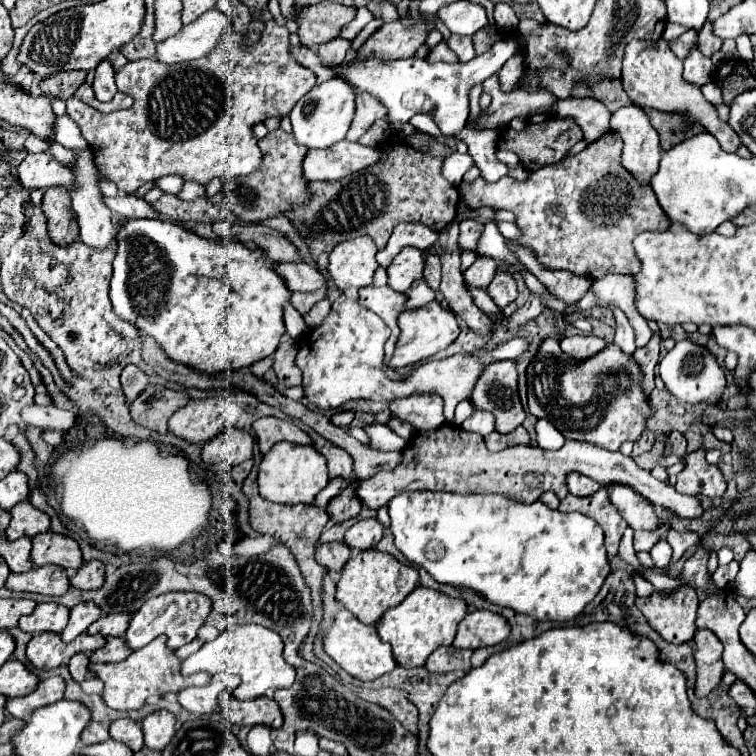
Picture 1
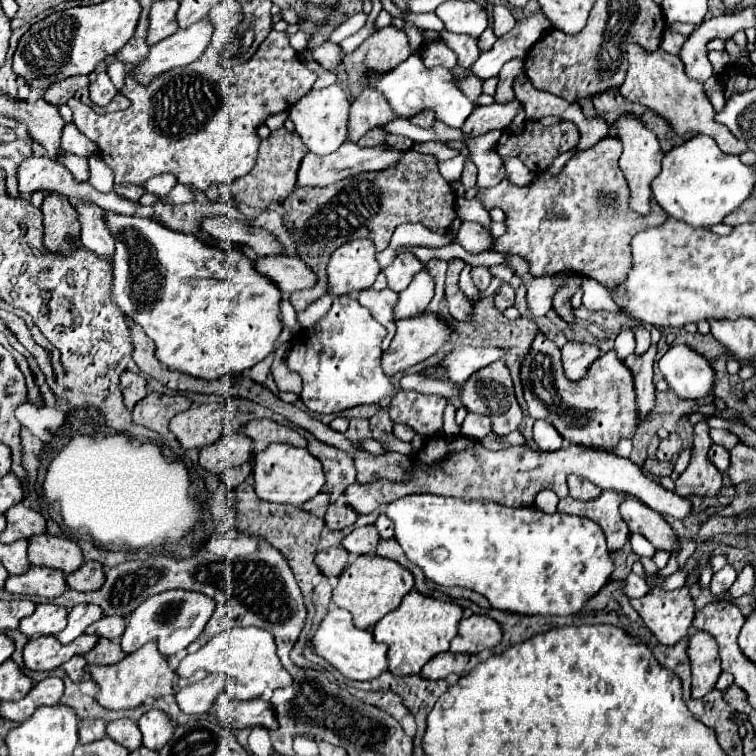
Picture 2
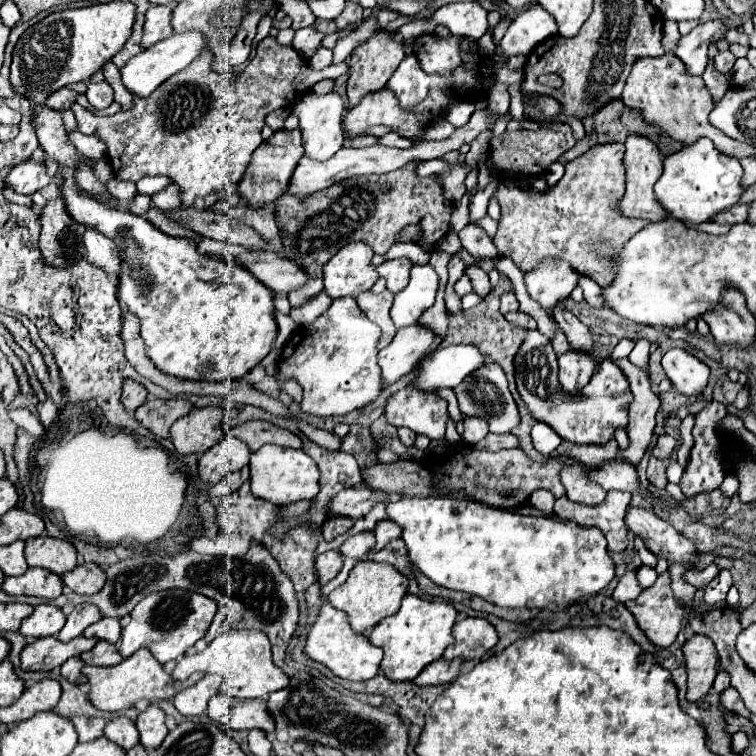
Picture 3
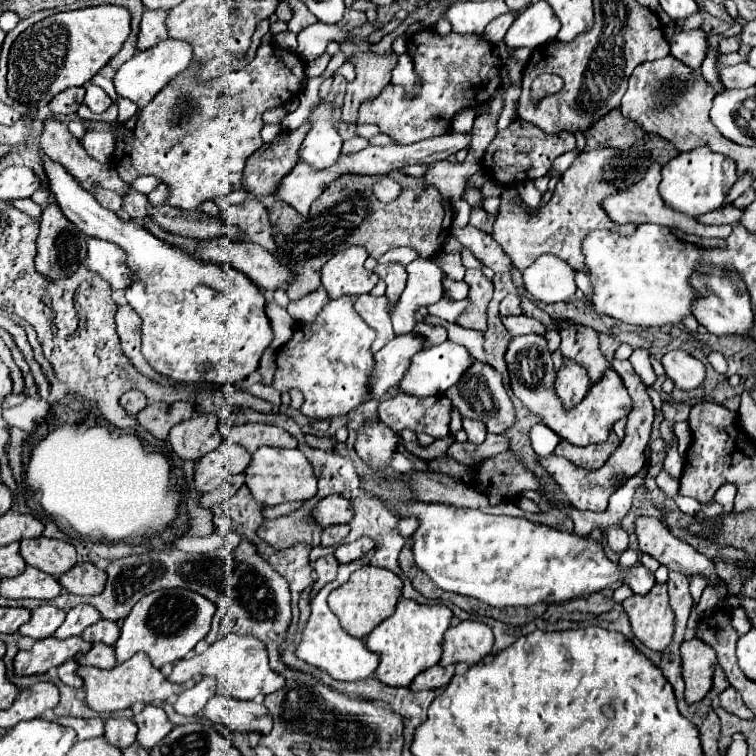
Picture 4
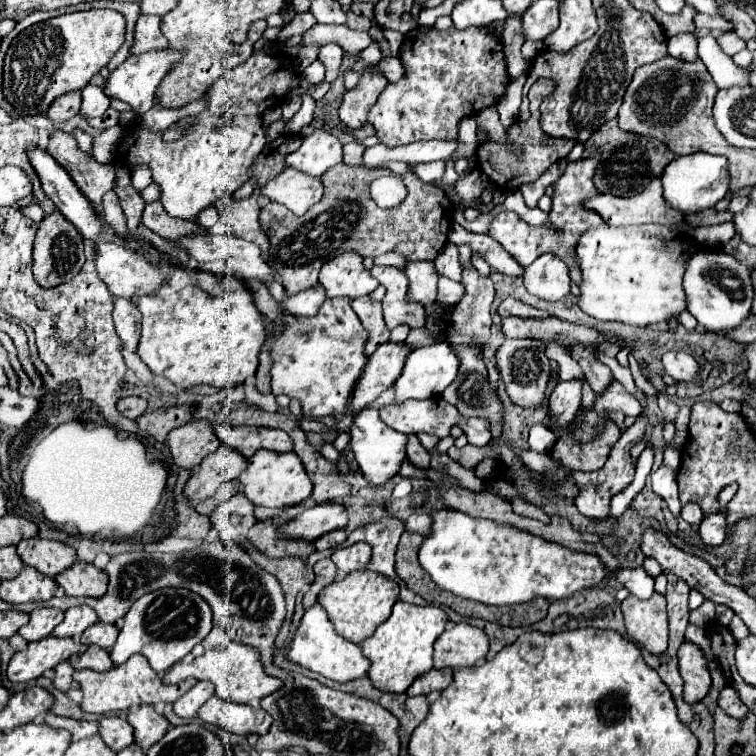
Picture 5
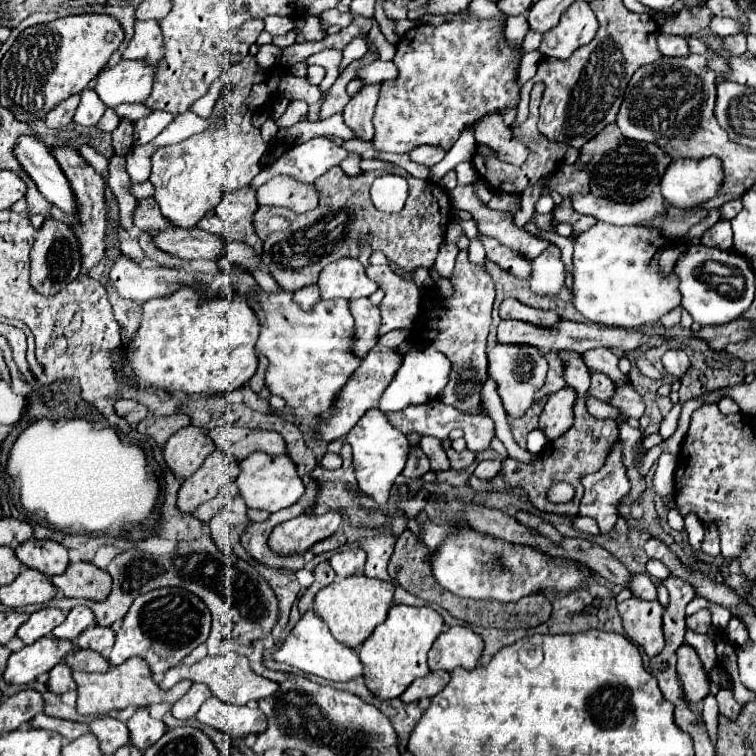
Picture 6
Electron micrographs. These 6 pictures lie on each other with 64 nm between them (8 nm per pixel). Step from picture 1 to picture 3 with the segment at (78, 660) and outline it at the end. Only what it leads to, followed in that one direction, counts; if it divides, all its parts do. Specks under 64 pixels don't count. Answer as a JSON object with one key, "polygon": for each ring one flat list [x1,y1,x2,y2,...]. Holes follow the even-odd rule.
{"polygon":[[74,656,74,658,70,658,68,662,62,664,60,672,62,672,62,676,64,676,68,682,78,682,78,680,82,678,82,666,84,666,84,660,78,658,78,656]]}

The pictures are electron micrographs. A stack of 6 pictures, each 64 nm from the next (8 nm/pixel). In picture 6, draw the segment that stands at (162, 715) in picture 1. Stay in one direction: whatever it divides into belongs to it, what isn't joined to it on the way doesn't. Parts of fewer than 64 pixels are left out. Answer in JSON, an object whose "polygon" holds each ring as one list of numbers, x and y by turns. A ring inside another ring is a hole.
{"polygon":[[138,708,134,716,126,722,130,730,130,740,138,750,148,750,154,742,162,738,162,734,168,730,162,720,156,720,150,716,148,708]]}

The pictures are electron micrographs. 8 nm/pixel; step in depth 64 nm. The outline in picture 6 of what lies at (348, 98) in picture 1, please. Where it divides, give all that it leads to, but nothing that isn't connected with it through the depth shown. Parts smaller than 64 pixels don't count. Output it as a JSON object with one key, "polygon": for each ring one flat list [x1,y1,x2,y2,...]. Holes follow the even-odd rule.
{"polygon":[[326,136,310,138,304,144,294,146,288,150,280,160,276,160,272,166,264,168,250,184,248,188,256,190,266,180,278,174,290,174,292,178,298,178,302,182,316,182,326,170,340,164,346,156,346,150,338,146,334,140]]}

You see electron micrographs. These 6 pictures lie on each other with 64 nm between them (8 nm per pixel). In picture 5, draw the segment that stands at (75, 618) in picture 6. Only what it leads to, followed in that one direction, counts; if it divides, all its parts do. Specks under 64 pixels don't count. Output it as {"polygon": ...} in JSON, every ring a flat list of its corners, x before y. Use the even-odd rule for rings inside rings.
{"polygon":[[74,606,66,610,64,620,58,628,54,628,52,636,72,636,78,638,88,626,98,622,98,614,90,606]]}

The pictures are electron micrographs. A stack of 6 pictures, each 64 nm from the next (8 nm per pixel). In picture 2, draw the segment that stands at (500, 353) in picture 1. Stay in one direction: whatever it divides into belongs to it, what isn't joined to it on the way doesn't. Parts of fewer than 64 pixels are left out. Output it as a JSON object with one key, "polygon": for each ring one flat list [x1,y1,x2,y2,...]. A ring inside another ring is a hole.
{"polygon":[[488,346,488,348,458,348,452,350,446,358,440,360,442,366,446,366,446,374,454,378,454,382,464,382,470,374,476,370,502,360,506,356,508,348,498,348,498,346]]}

